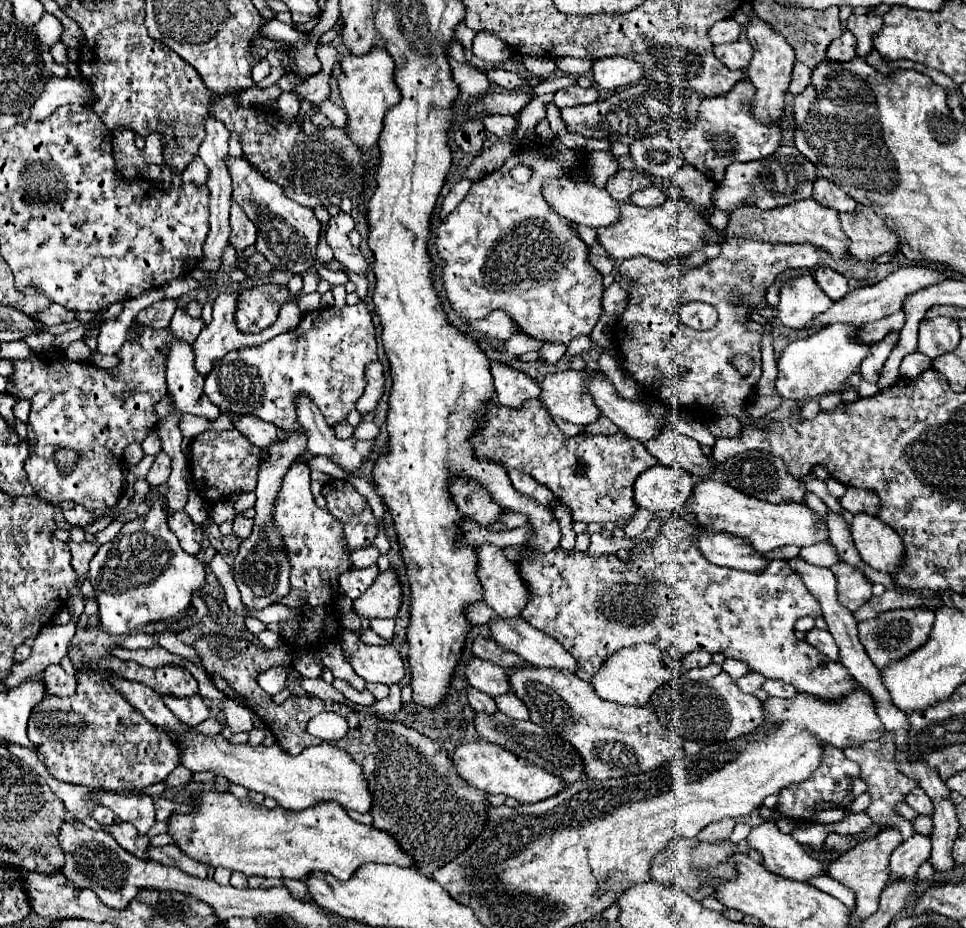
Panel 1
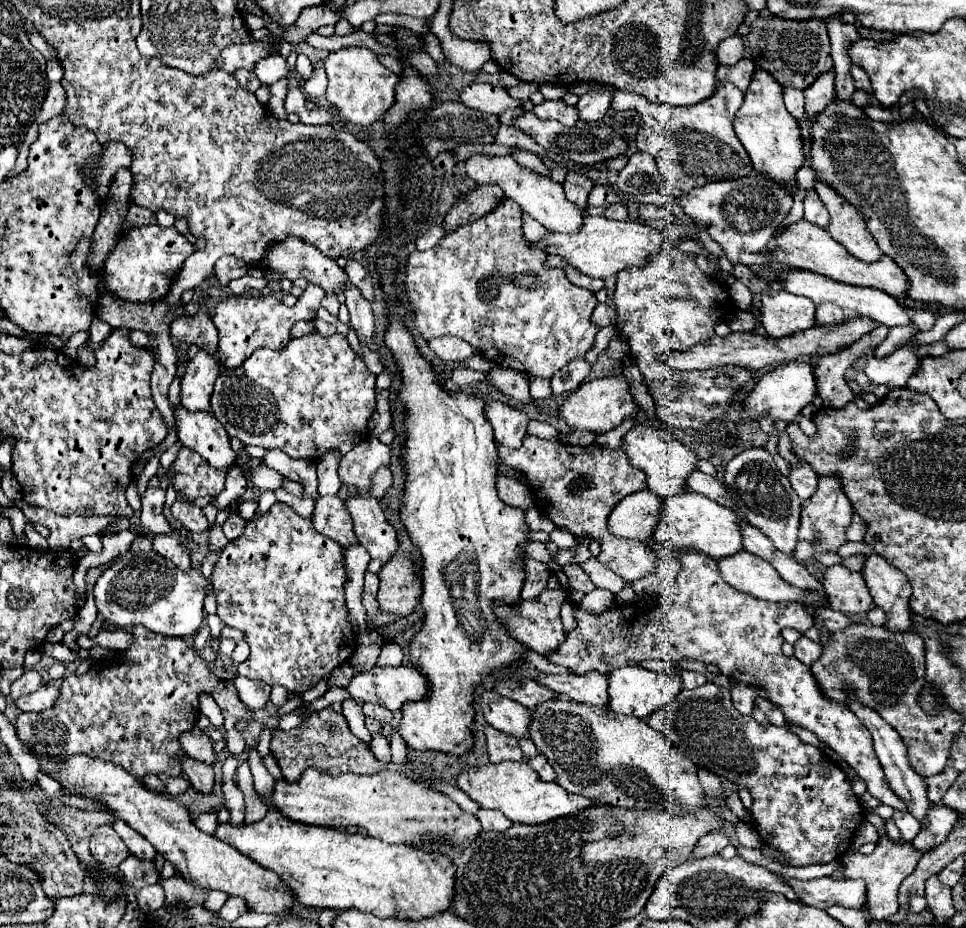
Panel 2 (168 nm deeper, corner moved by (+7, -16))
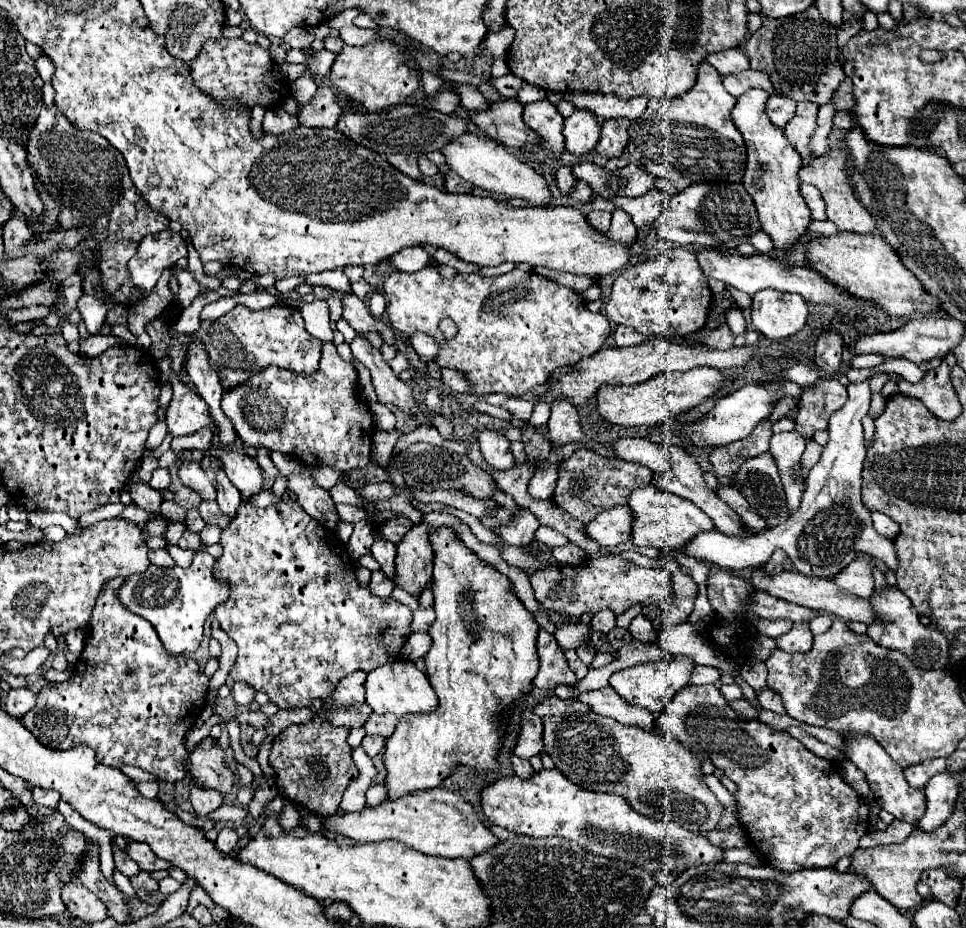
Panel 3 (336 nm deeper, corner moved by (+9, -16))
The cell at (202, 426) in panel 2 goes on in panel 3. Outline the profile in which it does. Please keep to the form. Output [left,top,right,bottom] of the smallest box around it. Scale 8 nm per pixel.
[208,444,264,500]

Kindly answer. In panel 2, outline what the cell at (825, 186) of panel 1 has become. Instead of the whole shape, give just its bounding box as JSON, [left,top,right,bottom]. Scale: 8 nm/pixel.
[804,188,830,228]

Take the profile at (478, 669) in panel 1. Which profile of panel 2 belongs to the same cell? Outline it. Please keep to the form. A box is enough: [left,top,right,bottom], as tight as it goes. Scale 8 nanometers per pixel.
[480,692,532,738]

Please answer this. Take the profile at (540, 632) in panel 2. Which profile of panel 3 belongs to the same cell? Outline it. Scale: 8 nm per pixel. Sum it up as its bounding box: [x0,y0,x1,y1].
[534,630,578,690]

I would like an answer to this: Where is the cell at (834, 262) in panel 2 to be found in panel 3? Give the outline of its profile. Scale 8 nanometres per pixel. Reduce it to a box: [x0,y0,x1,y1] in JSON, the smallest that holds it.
[806,234,938,316]

